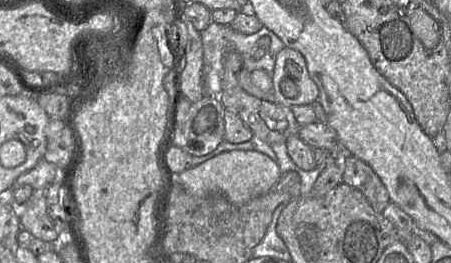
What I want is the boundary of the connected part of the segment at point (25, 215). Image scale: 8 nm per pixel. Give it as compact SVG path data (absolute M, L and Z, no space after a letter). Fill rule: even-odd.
M34 190L27 202L16 205L16 214L22 228L34 237L46 242L58 240L56 228L48 216L44 190Z

